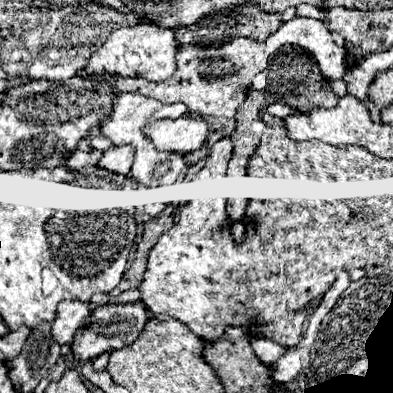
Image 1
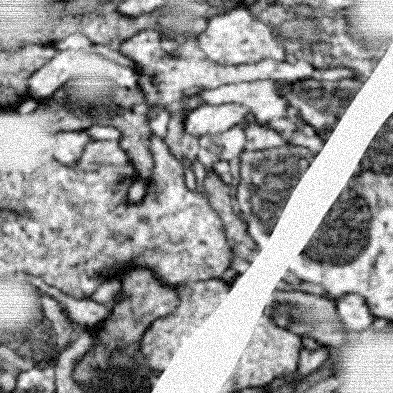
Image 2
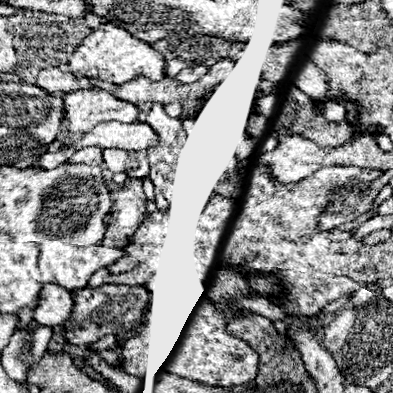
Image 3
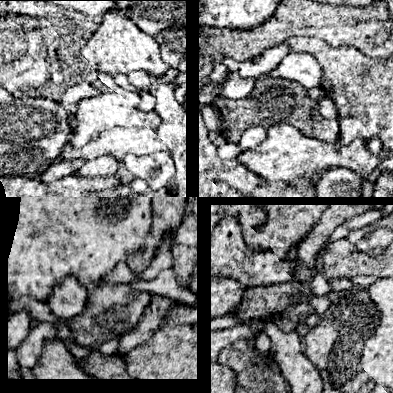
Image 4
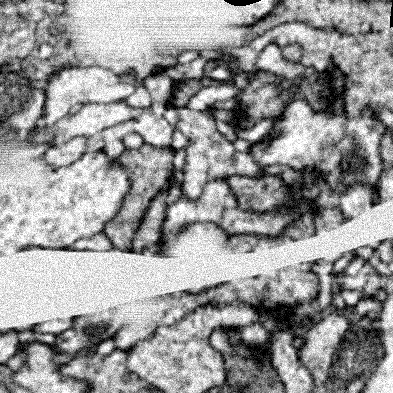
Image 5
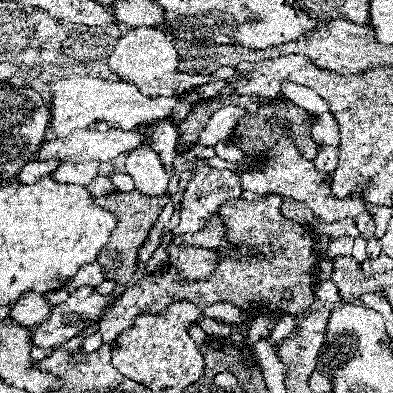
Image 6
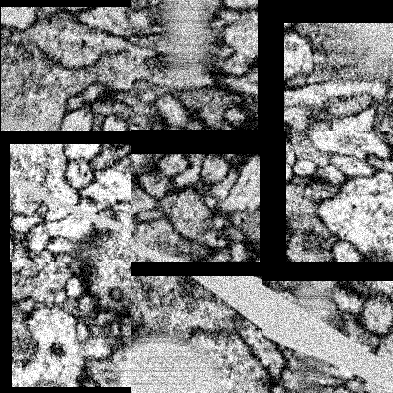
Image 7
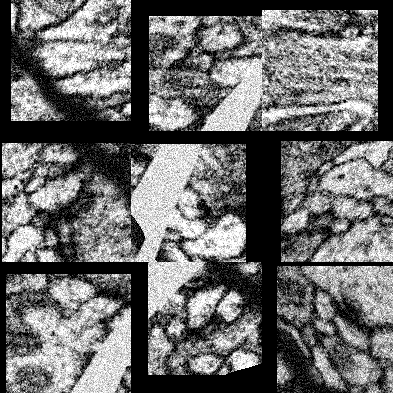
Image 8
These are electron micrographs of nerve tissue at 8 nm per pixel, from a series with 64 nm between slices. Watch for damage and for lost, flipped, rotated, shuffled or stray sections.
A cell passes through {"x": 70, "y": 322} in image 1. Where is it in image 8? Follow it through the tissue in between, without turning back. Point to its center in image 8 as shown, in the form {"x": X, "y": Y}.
{"x": 385, "y": 343}

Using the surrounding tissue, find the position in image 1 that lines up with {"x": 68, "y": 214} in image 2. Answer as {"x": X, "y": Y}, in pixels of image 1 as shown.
{"x": 299, "y": 217}

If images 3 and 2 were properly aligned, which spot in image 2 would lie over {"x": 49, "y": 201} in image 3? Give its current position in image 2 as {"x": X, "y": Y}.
{"x": 354, "y": 219}

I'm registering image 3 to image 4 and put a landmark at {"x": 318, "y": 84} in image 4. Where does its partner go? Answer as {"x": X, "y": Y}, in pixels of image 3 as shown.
{"x": 314, "y": 87}

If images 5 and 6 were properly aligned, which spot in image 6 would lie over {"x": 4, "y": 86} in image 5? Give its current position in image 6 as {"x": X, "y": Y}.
{"x": 17, "y": 98}

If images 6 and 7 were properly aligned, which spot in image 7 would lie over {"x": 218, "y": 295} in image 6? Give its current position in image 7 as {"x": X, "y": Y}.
{"x": 168, "y": 320}

